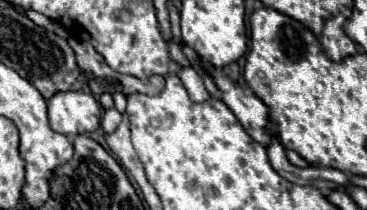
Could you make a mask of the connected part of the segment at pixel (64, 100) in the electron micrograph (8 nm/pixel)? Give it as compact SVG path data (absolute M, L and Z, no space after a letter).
M65 91L47 101L51 129L61 135L89 135L99 129L103 109L91 93Z

